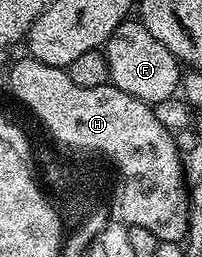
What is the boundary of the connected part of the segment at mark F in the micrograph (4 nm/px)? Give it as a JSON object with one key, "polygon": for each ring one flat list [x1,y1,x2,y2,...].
{"polygon":[[124,21,121,25,117,25,117,29,113,29,113,33,107,39,105,54,111,86,137,97,143,103,154,105,174,96,180,90,179,60,138,21]]}

